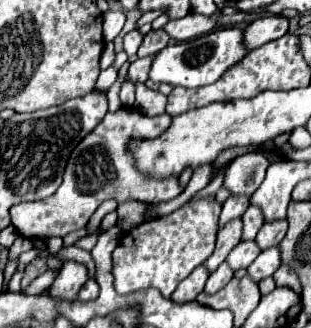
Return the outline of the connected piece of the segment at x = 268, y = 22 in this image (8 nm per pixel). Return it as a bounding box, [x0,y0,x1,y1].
[243,17,289,51]

